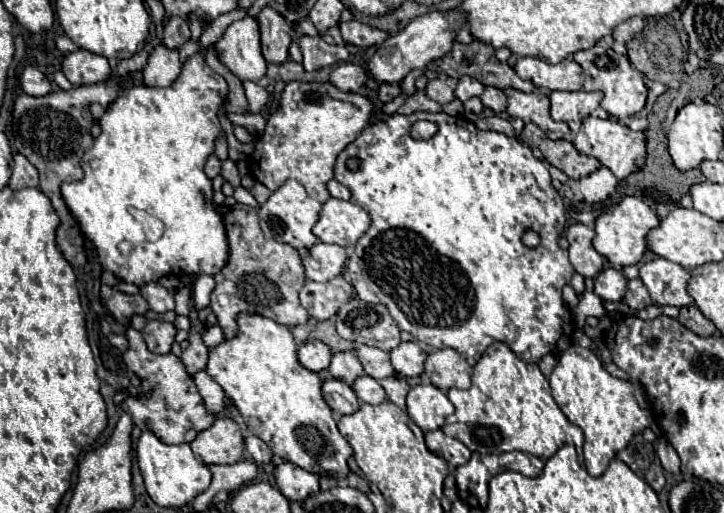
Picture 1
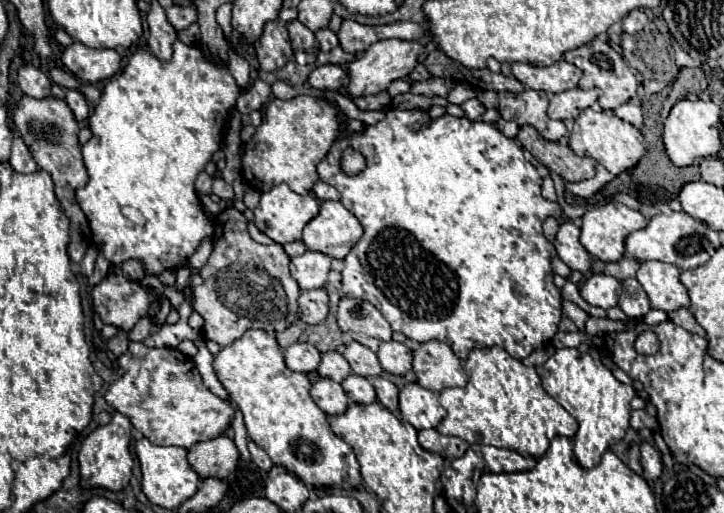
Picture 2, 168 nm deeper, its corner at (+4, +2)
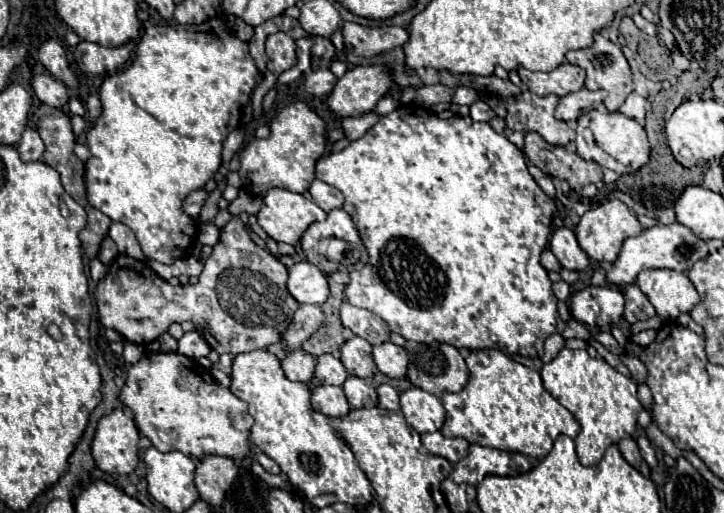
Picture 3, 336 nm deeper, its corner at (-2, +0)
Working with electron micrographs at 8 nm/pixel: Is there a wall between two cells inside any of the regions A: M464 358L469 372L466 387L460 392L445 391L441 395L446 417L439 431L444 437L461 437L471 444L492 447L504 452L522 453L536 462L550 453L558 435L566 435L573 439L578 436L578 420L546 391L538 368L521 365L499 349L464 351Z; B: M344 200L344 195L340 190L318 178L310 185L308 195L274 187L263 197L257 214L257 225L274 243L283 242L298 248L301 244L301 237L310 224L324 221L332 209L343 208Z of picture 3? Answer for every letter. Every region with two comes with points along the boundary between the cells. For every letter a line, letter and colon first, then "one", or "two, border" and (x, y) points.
A: one
B: two, border (308, 194), (317, 204), (326, 214)

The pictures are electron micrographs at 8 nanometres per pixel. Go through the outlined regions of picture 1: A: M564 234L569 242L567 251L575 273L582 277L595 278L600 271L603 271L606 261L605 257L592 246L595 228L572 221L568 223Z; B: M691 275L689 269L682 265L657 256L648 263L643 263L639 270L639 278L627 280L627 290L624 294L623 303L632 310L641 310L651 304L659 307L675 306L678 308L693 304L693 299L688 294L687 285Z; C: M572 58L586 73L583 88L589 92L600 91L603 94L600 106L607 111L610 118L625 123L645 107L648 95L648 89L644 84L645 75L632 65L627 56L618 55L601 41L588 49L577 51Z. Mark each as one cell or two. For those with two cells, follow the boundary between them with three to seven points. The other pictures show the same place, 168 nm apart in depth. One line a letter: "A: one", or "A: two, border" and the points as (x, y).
A: one
B: two, border (638, 278), (647, 290), (652, 303)
C: one

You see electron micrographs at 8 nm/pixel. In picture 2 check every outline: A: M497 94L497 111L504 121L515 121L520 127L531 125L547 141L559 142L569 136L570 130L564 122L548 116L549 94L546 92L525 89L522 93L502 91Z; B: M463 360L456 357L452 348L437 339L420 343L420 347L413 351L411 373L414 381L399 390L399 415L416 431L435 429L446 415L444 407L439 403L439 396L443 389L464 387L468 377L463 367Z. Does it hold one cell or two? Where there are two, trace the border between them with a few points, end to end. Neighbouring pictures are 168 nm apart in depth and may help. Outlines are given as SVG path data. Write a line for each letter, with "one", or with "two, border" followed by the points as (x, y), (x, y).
A: one
B: two, border (414, 381), (427, 388), (439, 395)

